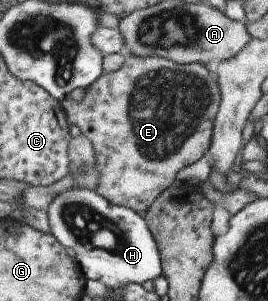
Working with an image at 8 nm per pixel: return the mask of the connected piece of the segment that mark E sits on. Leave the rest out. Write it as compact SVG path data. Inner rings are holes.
M148 56L126 58L120 69L105 73L97 83L85 90L81 102L62 101L68 124L76 125L81 134L94 144L100 170L98 194L114 206L125 206L134 212L149 212L160 195L174 184L176 174L200 160L211 150L212 139L221 107L221 86L205 64L181 65L173 60Z

